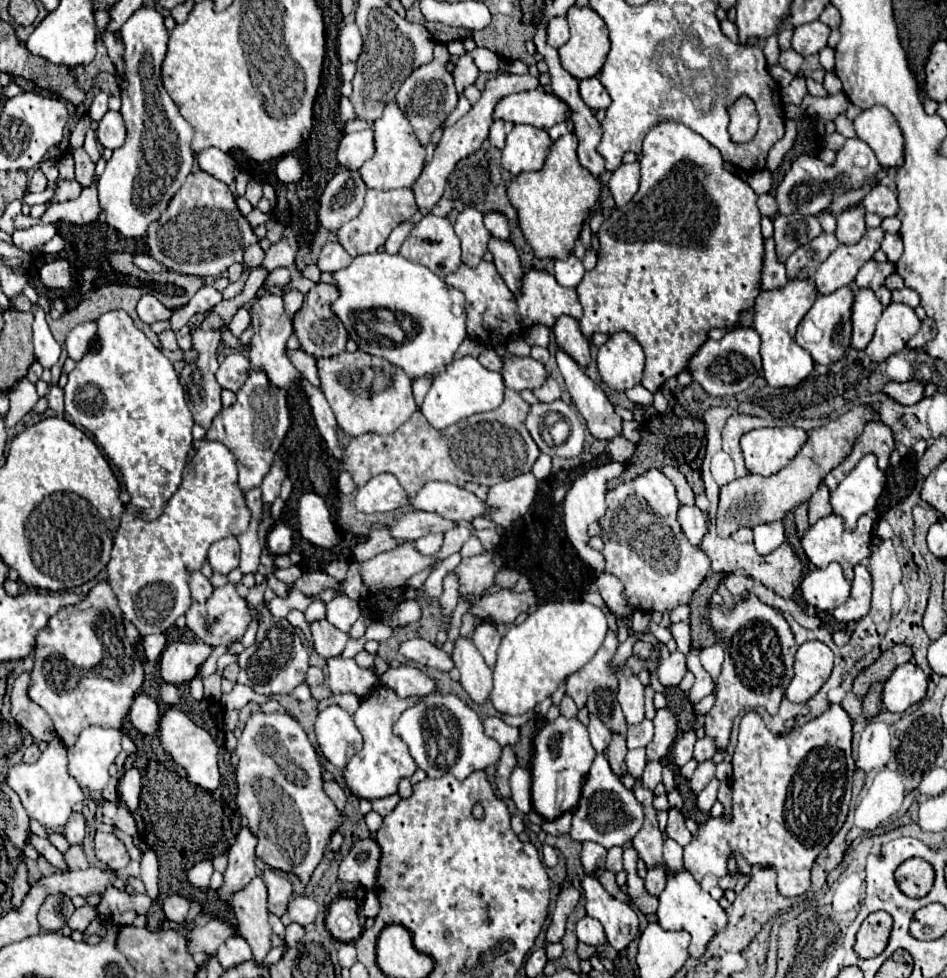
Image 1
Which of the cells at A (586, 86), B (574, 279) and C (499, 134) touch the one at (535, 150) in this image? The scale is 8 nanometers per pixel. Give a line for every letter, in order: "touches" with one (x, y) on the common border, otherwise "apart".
A: apart
B: apart
C: touches (507, 135)

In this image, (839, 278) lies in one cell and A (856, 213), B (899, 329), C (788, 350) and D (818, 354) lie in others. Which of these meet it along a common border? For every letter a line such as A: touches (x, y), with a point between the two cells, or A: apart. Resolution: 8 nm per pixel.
A: touches (856, 242)
B: apart
C: touches (815, 286)
D: touches (834, 290)

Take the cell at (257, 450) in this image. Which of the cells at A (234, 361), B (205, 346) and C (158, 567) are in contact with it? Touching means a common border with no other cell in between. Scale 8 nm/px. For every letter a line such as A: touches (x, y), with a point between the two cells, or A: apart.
A: touches (243, 379)
B: touches (213, 418)
C: touches (235, 460)

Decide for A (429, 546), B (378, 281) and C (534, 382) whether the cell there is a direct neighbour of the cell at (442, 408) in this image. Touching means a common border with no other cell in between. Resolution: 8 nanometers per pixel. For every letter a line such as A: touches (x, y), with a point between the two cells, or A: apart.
A: apart
B: touches (444, 368)
C: touches (503, 379)

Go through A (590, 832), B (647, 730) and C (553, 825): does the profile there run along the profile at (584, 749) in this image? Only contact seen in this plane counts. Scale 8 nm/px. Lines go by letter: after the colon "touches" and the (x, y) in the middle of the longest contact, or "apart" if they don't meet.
A: touches (582, 783)
B: apart
C: touches (559, 815)

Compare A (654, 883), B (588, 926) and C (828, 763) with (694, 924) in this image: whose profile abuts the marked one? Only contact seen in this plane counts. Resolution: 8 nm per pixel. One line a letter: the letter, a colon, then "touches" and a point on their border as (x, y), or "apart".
A: touches (664, 888)
B: apart
C: touches (686, 868)

